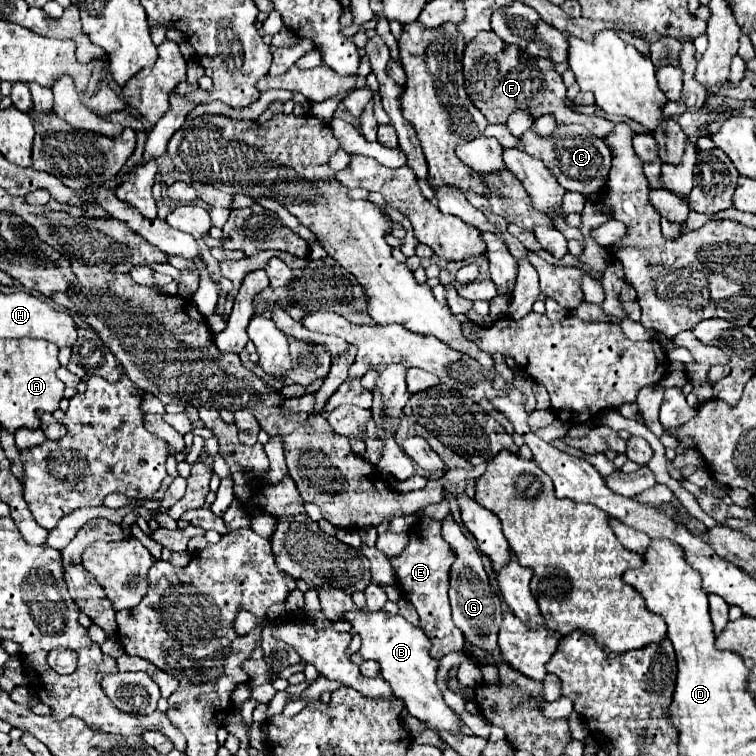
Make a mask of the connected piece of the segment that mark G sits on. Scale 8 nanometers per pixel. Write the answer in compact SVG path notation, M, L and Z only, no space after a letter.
M446 516L442 520L442 538L450 544L450 548L456 554L456 560L450 568L450 604L452 604L452 618L454 624L464 632L466 640L492 652L494 656L500 656L500 648L496 642L496 634L502 622L502 600L496 594L494 586L490 586L488 574L482 566L480 554L474 548L474 544L466 538L466 534L460 530L460 524L452 520L452 516Z

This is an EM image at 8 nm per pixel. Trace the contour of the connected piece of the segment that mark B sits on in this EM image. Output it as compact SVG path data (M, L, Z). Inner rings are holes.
M356 608L344 612L344 620L352 624L354 630L358 630L358 636L362 640L362 646L358 650L358 656L364 660L376 660L382 668L382 676L386 682L390 682L394 696L402 698L406 704L406 710L426 722L432 730L460 730L460 718L446 706L442 692L436 688L436 668L438 660L430 658L430 638L424 634L420 626L410 624L400 614L386 614L384 610L370 612L366 608Z

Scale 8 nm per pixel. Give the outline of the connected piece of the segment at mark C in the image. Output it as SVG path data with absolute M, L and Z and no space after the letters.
M570 124L570 126L556 126L556 130L548 138L540 138L532 130L528 130L520 136L518 148L534 158L540 158L544 166L552 174L556 174L556 180L560 182L560 186L564 186L564 190L580 192L586 194L586 198L590 198L600 188L604 188L610 170L610 150L598 142L600 138L588 134L584 126Z

